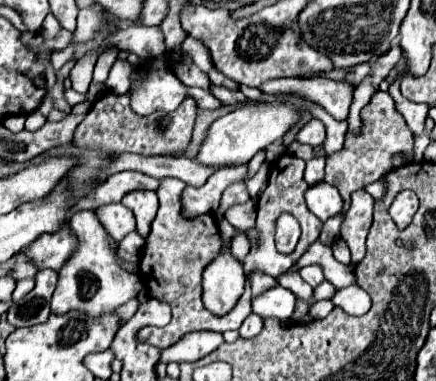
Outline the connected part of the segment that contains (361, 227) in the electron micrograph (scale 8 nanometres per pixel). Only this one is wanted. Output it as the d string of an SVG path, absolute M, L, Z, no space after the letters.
M366 191L352 193L352 205L346 213L340 229L340 239L346 241L352 253L352 263L358 265L364 259L364 243L372 225L372 207L374 199Z

